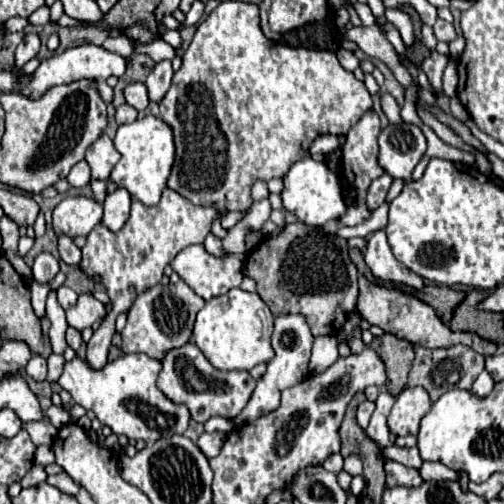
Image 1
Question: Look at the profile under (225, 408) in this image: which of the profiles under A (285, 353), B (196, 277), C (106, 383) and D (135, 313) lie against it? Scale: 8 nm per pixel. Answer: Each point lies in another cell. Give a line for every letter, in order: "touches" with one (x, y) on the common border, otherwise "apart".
A: touches (247, 402)
B: apart
C: touches (168, 397)
D: touches (174, 347)

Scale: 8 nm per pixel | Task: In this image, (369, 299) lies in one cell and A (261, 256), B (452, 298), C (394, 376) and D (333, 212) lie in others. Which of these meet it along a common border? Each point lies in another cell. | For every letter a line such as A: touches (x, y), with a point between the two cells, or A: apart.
A: touches (358, 292)
B: touches (430, 306)
C: touches (400, 338)
D: apart

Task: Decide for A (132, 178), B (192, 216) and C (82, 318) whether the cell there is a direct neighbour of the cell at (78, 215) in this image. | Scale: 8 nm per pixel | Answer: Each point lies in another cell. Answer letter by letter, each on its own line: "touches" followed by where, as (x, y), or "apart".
A: apart
B: touches (92, 229)
C: apart

